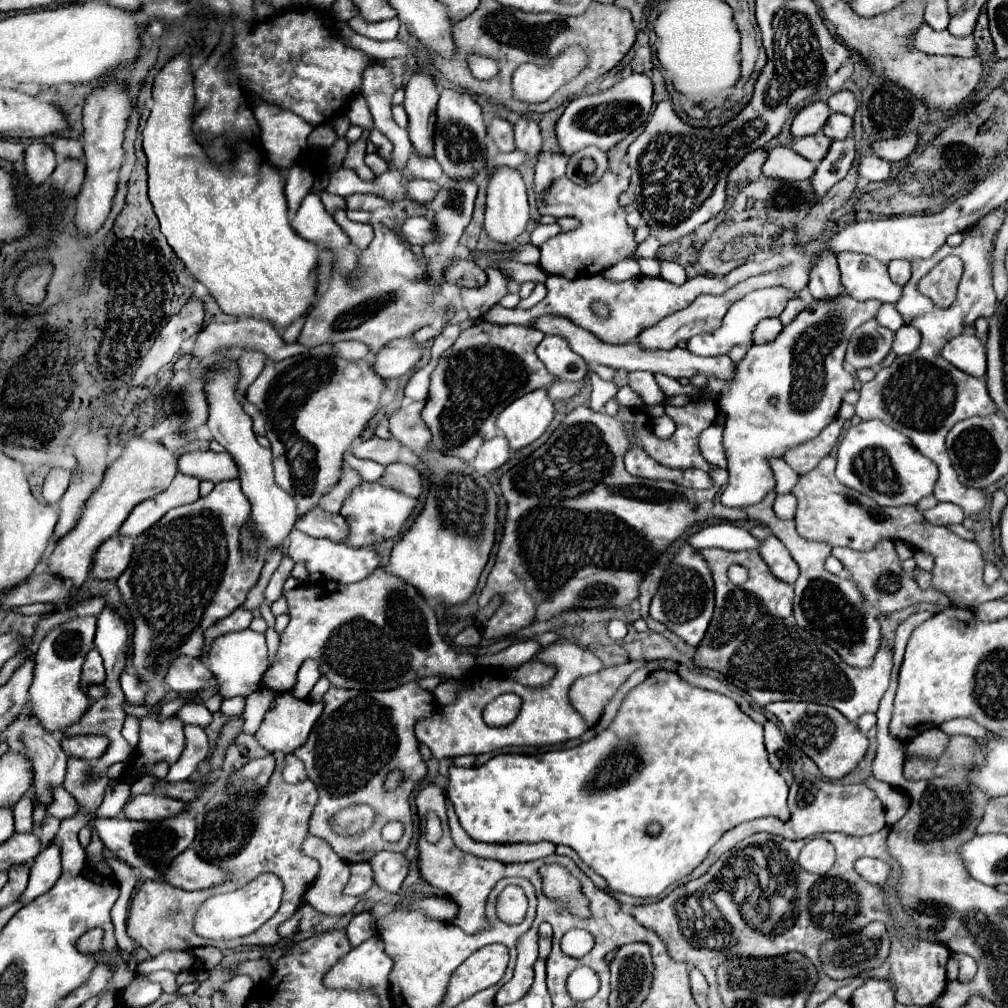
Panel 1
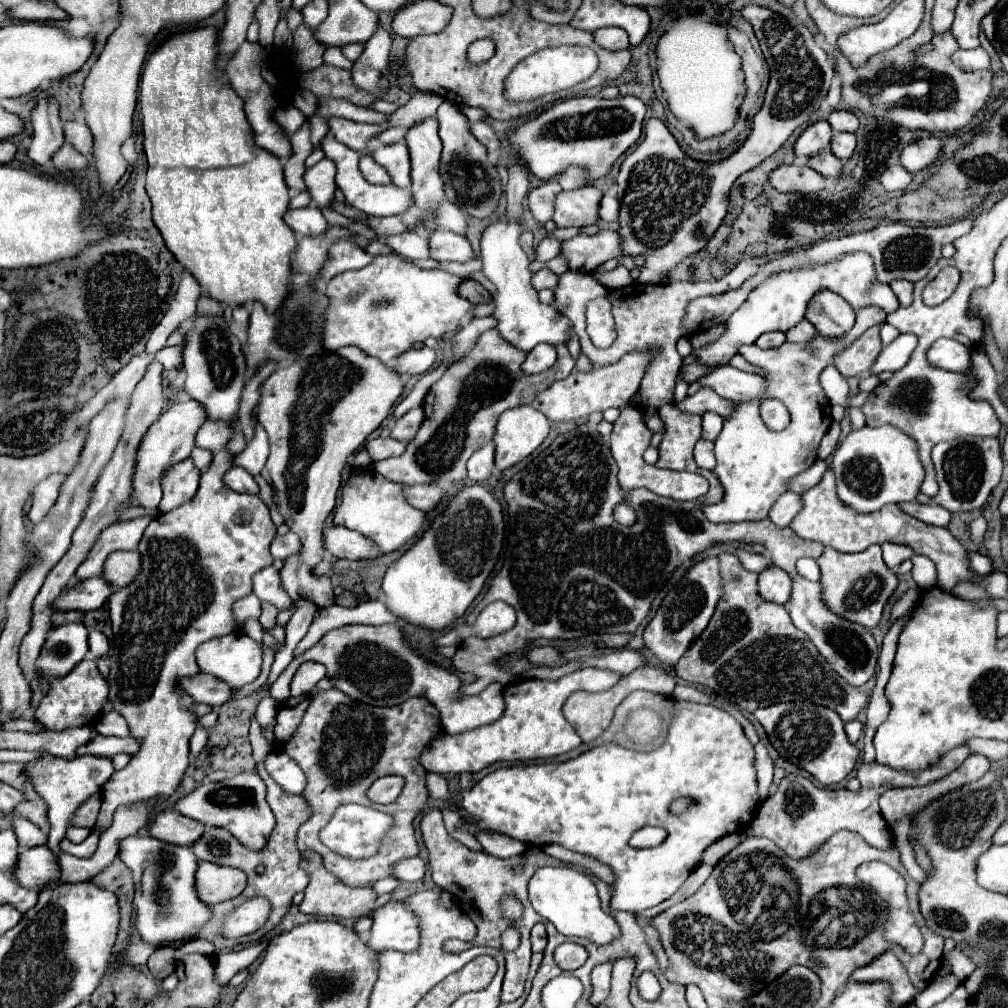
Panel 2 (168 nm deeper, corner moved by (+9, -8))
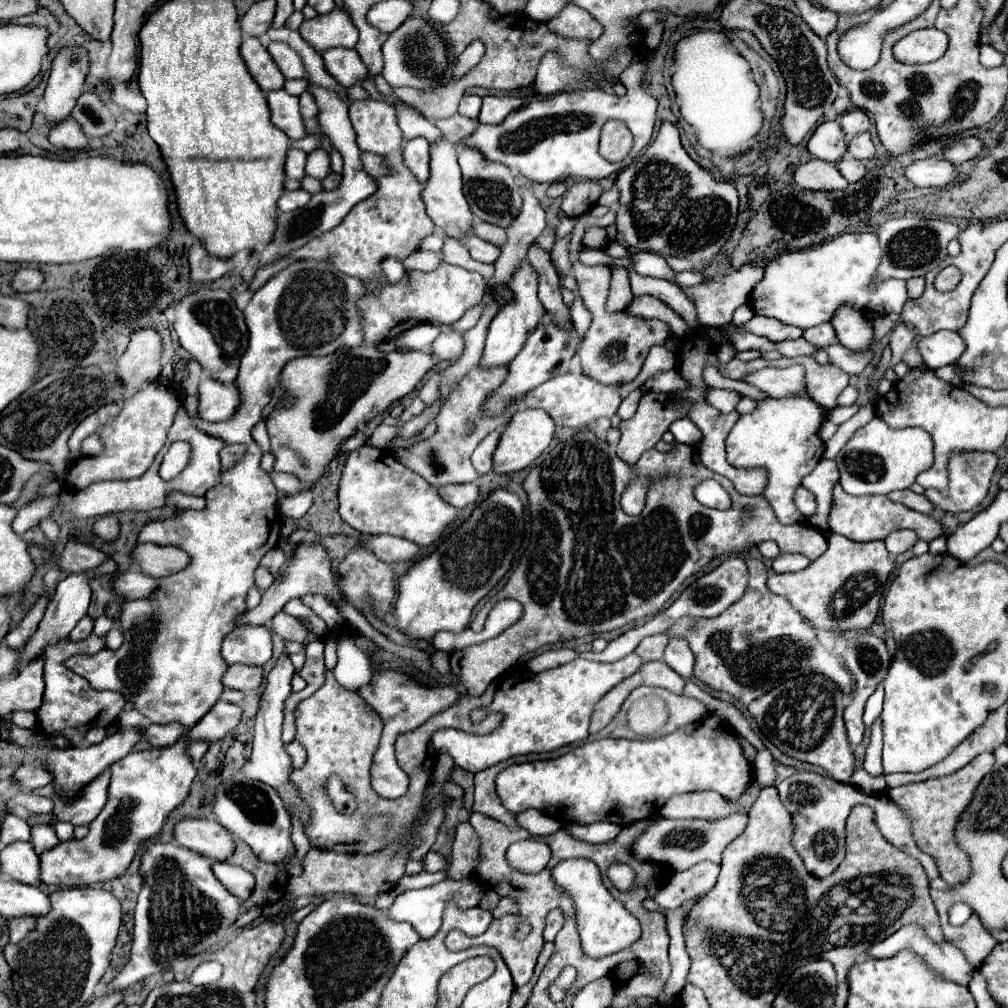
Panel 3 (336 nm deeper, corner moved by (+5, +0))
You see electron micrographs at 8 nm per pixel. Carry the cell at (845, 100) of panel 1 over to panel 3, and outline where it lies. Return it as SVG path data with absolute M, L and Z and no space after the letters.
M855 108L855 110L849 110L849 112L845 112L845 114L841 114L839 124L841 124L843 132L845 132L845 140L853 138L853 136L859 134L859 132L867 132L867 130L871 128L869 116L863 114L863 112L857 110L857 108Z

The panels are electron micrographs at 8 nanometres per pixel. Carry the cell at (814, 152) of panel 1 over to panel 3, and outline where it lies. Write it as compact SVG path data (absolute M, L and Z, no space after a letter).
M843 156L843 160L839 160L839 164L835 164L841 172L841 176L847 180L847 182L857 182L865 176L865 166L863 162L851 158L851 156Z

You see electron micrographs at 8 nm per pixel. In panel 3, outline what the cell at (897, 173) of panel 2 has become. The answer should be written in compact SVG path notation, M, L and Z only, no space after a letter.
M937 156L917 160L905 168L905 178L915 186L947 186L955 182L955 166Z

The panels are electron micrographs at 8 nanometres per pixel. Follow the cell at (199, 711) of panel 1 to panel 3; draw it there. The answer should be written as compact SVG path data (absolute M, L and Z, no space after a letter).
M193 740L191 744L189 744L189 754L191 754L191 758L193 758L193 762L199 762L201 758L203 758L203 754L207 752L207 748L209 748L209 742L203 742L203 740Z

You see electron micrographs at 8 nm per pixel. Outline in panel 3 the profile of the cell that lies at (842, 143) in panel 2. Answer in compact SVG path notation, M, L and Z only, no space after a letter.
M863 132L859 136L853 136L849 142L847 142L847 152L857 158L857 160L867 160L875 154L875 146L871 142L871 136L869 132Z

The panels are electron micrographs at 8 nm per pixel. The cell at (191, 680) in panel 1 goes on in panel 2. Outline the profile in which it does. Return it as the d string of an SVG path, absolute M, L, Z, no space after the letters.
M207 674L183 680L181 688L187 690L195 702L205 702L211 706L221 706L229 702L235 694L235 690L227 682L217 680L215 676L207 676Z

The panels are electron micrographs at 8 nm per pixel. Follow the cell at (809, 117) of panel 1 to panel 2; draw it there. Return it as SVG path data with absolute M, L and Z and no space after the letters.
M821 120L821 122L811 124L811 126L799 136L799 140L795 142L795 154L797 154L799 158L811 158L811 156L815 156L817 152L829 148L831 136L833 136L833 132L831 132L829 122Z

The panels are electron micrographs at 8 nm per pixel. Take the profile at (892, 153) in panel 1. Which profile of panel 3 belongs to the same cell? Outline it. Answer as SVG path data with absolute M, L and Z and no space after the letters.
M967 136L967 138L961 138L955 144L947 146L941 152L941 158L951 160L951 164L963 164L967 160L977 158L981 152L983 152L983 142L975 136Z

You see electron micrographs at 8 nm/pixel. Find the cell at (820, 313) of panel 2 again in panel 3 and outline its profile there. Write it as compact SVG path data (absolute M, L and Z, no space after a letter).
M843 304L843 308L837 308L835 316L831 318L831 324L837 334L837 342L851 350L867 350L873 338L873 324L863 318L863 312L857 308L851 308L851 304Z

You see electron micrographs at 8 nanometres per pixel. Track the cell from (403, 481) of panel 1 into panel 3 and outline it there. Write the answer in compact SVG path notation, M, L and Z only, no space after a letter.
M447 484L439 488L439 496L443 496L443 500L455 508L465 508L479 498L479 490L475 484Z

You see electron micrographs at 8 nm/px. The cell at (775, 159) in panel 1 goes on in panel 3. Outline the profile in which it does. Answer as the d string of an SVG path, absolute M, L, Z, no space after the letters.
M811 158L807 164L797 166L793 180L799 188L807 188L807 190L843 190L849 184L839 174L835 164L823 162L819 158Z

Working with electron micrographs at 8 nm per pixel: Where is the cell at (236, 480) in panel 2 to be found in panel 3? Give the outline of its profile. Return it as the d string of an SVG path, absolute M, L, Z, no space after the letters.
M273 470L273 472L269 472L269 476L271 476L271 480L279 492L289 492L289 494L299 492L299 480L293 474L283 474L283 472L277 474Z

